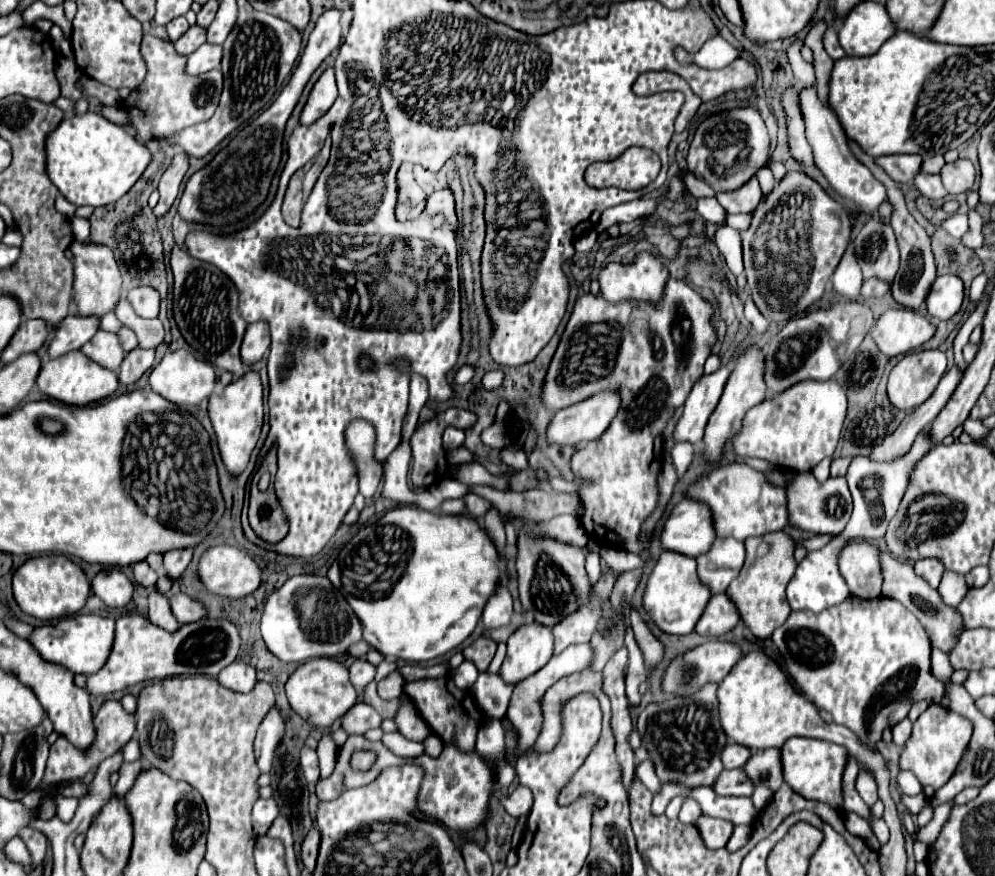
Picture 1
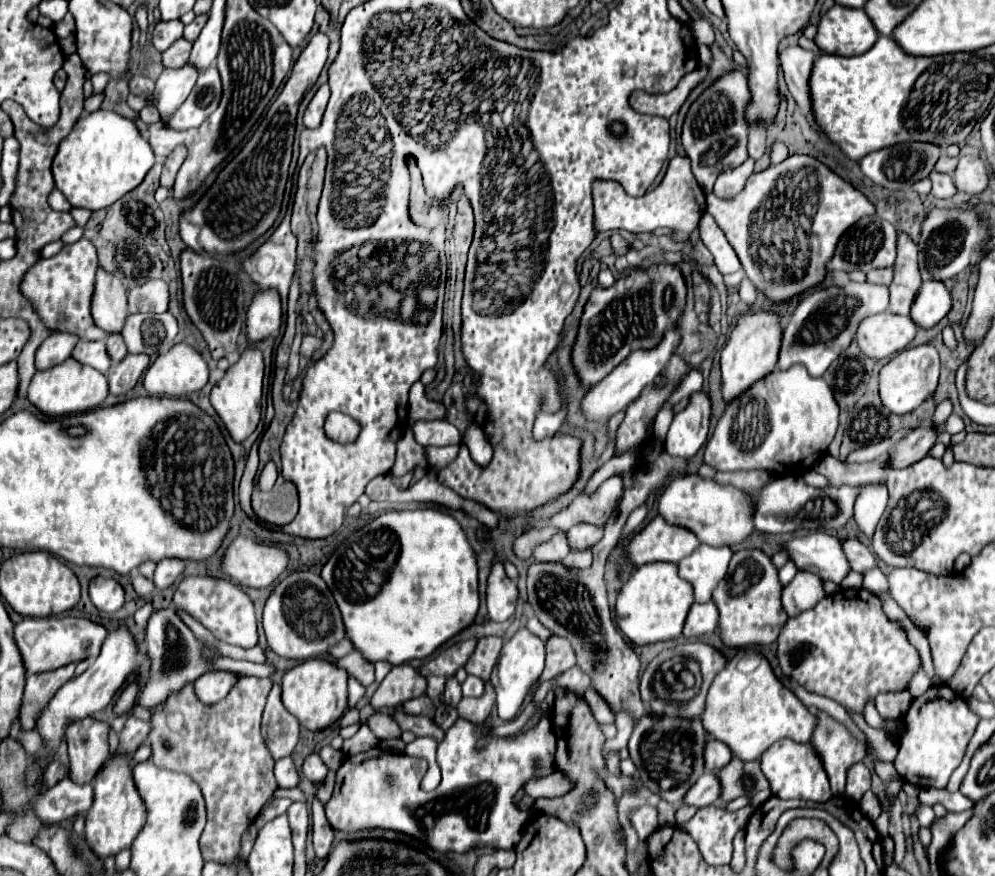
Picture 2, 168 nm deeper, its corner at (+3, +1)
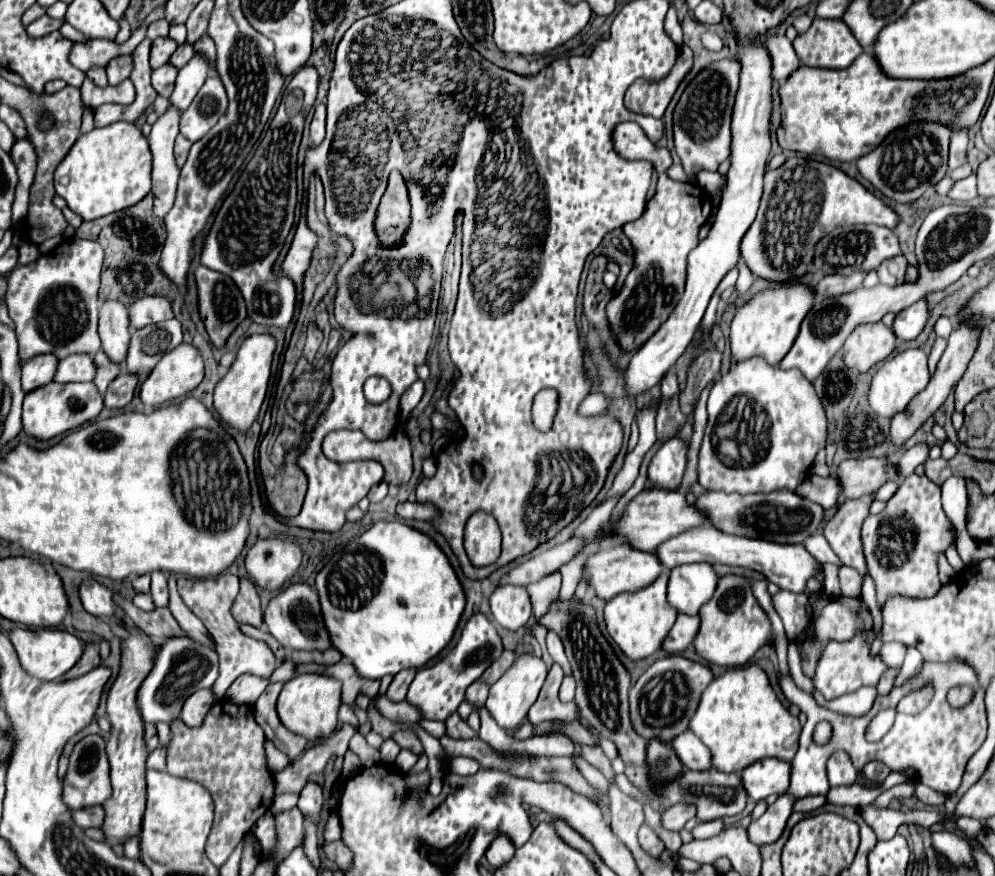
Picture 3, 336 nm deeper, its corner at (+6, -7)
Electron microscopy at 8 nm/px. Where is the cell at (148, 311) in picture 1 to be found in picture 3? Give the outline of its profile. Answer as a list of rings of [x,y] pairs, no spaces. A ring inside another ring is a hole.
[[[143,296],[129,308],[129,318],[133,328],[145,328],[173,318],[173,310],[167,298],[163,296]]]

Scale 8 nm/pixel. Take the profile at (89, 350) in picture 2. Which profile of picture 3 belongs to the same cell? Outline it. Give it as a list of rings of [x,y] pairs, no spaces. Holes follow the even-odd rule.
[[[73,354],[63,360],[59,360],[57,372],[53,376],[55,382],[59,384],[69,384],[69,382],[91,382],[95,376],[95,364],[91,356],[87,354]]]

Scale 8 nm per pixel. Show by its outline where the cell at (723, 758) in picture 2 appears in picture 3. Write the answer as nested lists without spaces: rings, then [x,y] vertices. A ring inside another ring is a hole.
[[[683,732],[675,736],[671,742],[671,748],[675,748],[675,754],[689,770],[709,770],[711,768],[711,752],[705,748],[705,744],[691,732]]]

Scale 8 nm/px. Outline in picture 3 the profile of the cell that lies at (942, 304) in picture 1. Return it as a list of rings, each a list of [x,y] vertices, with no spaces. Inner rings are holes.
[[[919,300],[913,306],[901,310],[893,322],[893,332],[897,340],[915,340],[923,330],[927,316],[929,316],[929,310],[925,300]]]

